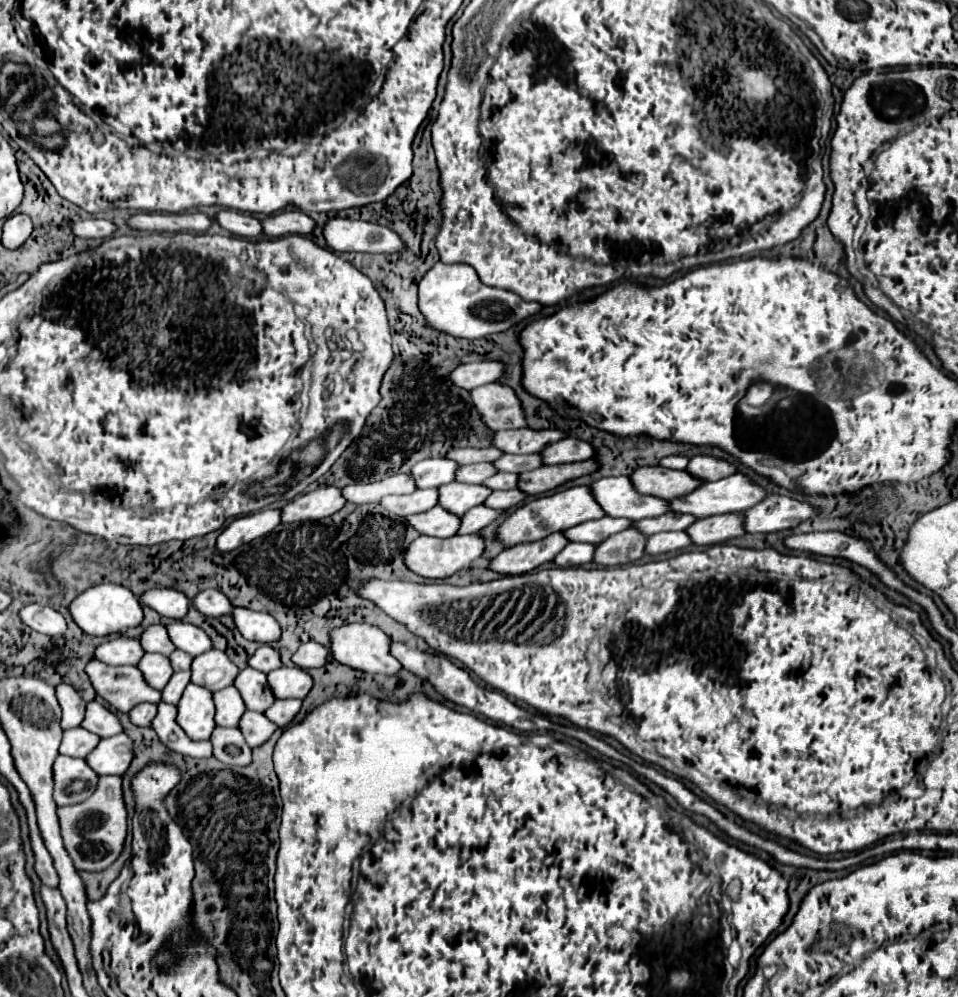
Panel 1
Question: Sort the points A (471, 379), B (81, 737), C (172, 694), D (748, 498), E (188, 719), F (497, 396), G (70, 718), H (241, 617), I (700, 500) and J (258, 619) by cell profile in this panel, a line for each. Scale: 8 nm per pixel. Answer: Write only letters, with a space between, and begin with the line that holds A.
A
B
C
D I
E
F
G
H J

